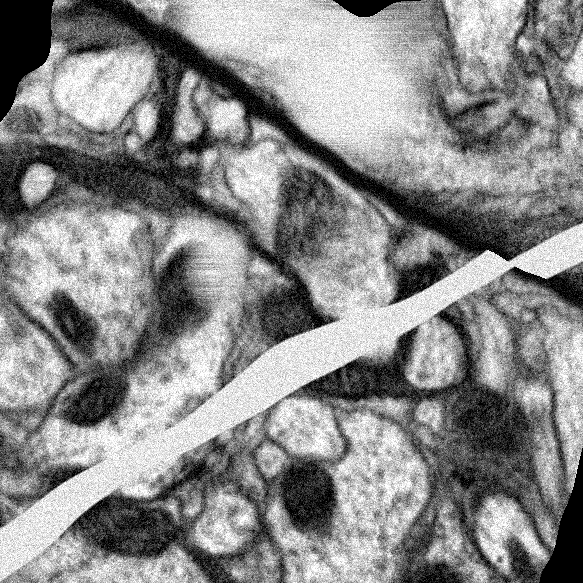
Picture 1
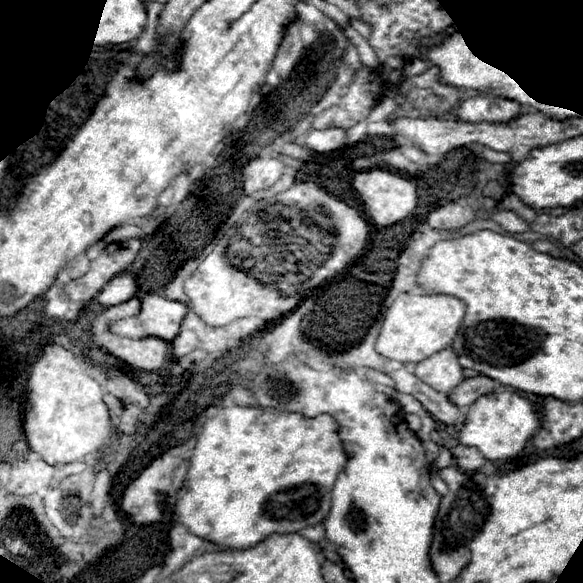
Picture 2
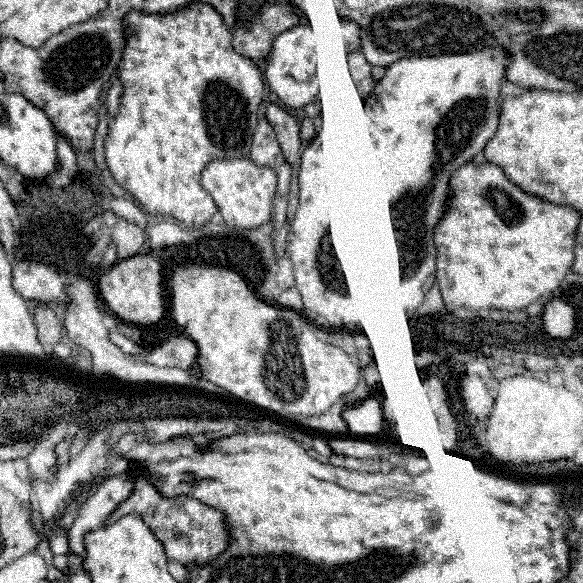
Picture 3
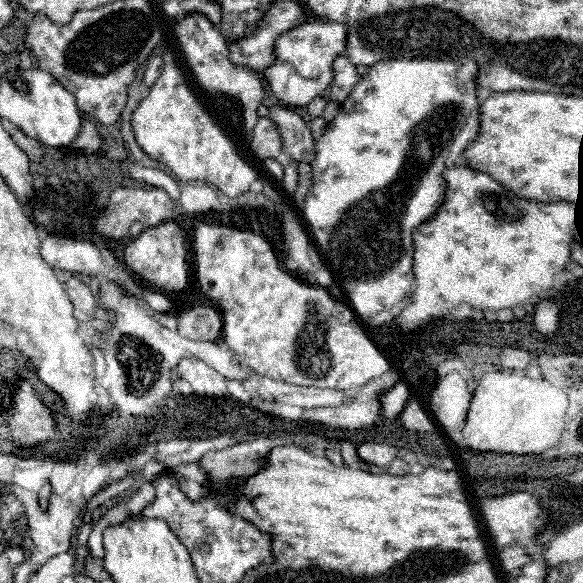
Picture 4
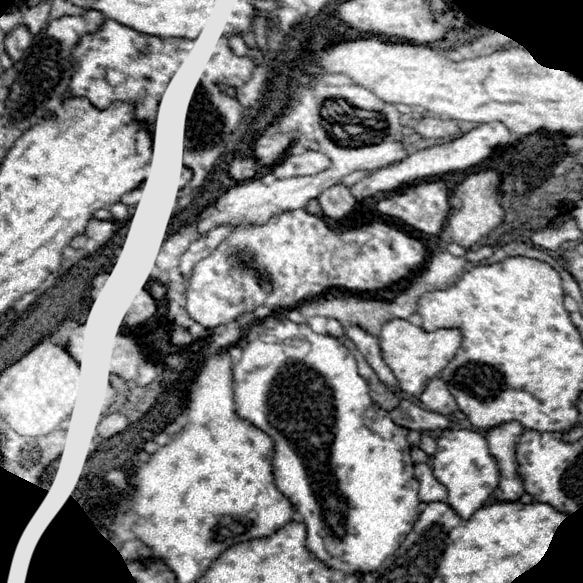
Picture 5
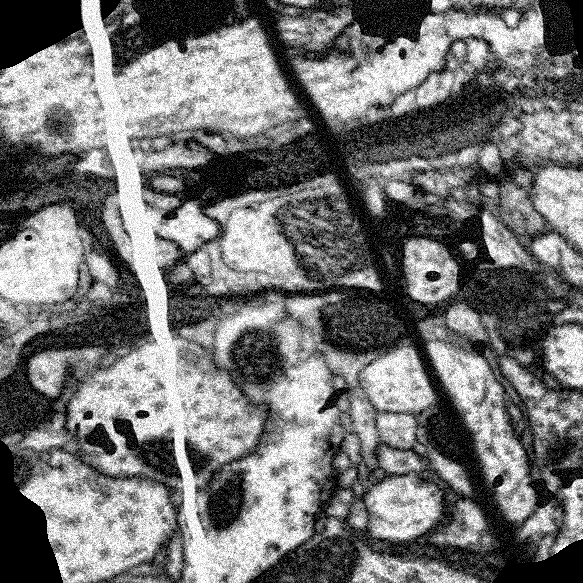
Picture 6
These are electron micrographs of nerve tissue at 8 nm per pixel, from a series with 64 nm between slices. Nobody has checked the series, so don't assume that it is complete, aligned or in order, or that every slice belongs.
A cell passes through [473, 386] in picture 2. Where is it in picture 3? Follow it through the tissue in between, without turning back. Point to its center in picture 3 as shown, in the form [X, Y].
[287, 129]

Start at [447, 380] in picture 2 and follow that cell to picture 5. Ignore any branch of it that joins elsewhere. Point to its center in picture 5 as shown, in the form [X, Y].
[435, 398]

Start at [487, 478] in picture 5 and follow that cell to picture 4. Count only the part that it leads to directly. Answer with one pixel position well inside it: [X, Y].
[302, 73]

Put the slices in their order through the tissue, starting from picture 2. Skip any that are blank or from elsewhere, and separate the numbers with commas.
2, 6, 1, 3, 4, 5

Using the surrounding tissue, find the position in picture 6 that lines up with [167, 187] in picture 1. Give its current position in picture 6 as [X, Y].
[181, 302]

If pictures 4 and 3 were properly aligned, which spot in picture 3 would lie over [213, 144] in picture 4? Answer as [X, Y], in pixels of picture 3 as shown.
[177, 175]

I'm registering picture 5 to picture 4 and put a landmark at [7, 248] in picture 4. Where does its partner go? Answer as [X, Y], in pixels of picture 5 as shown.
[536, 105]

